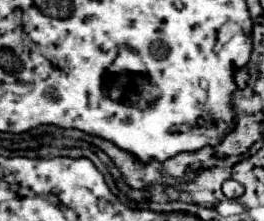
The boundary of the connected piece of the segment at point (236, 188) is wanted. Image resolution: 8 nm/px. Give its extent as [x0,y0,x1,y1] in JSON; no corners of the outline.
[223,179,243,199]

